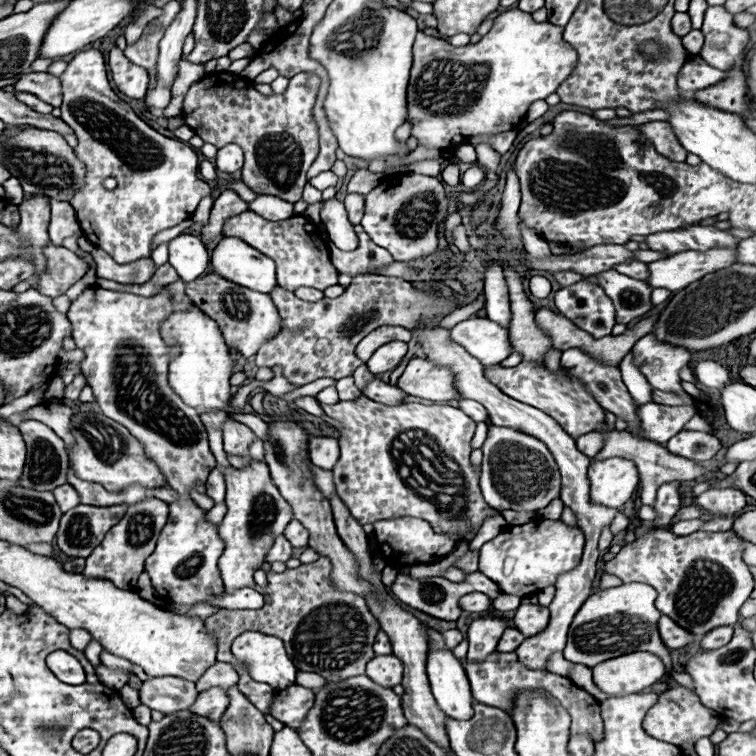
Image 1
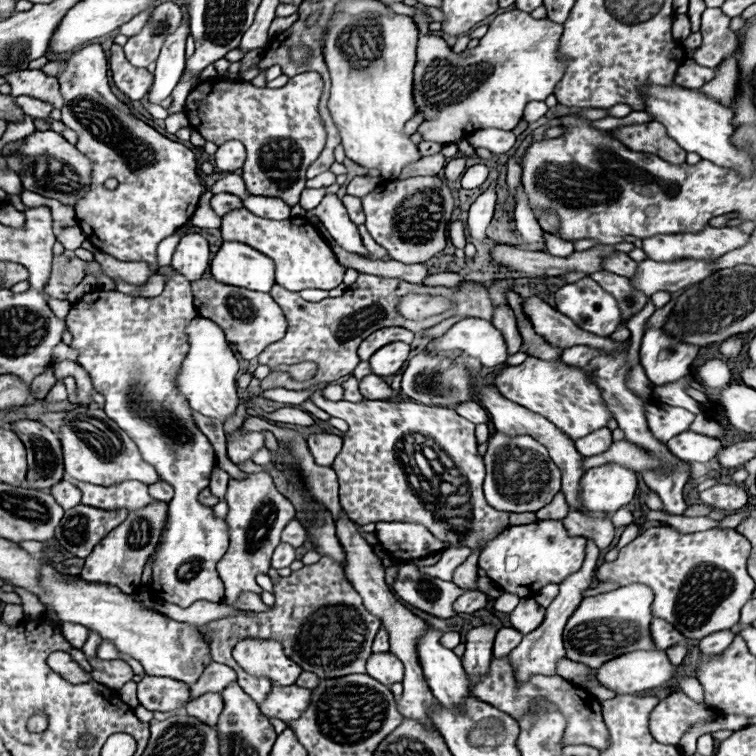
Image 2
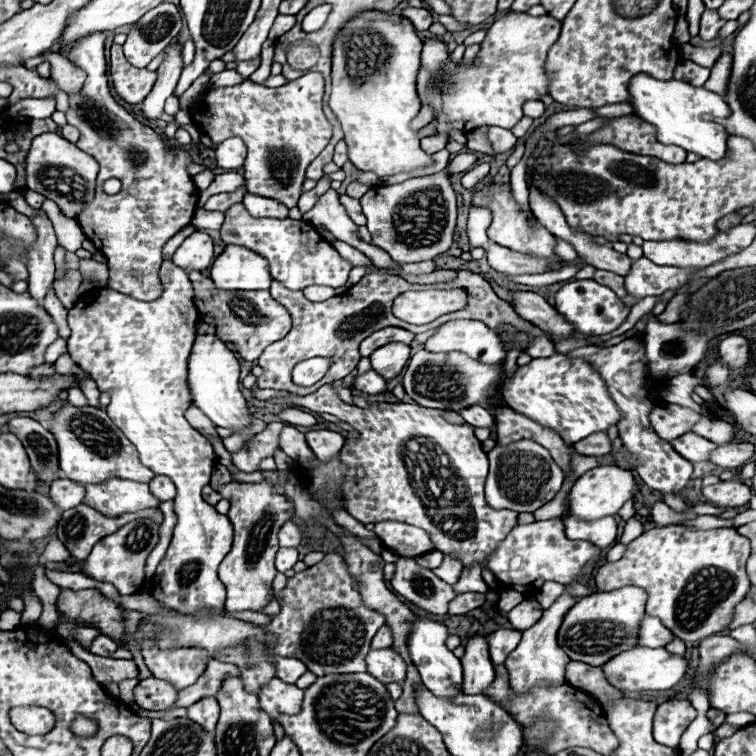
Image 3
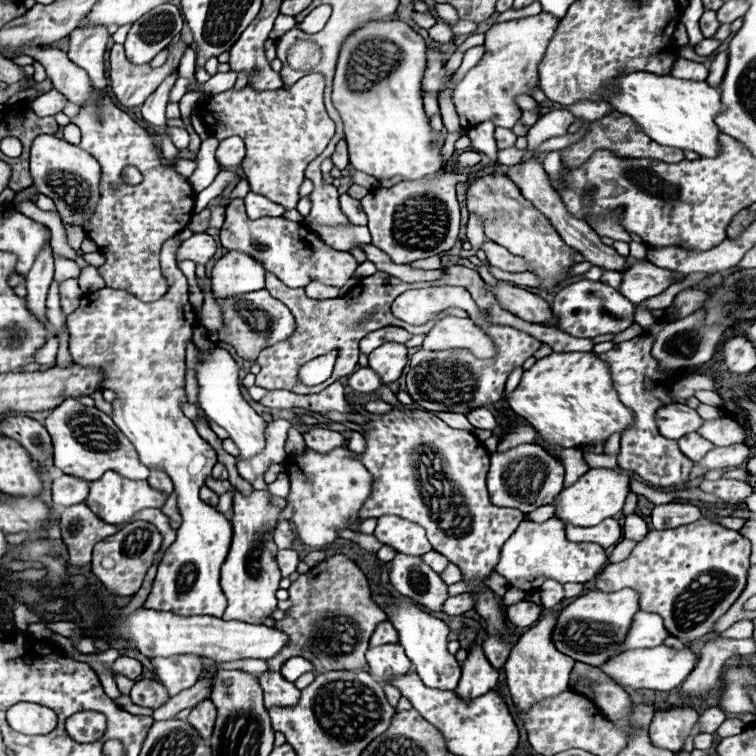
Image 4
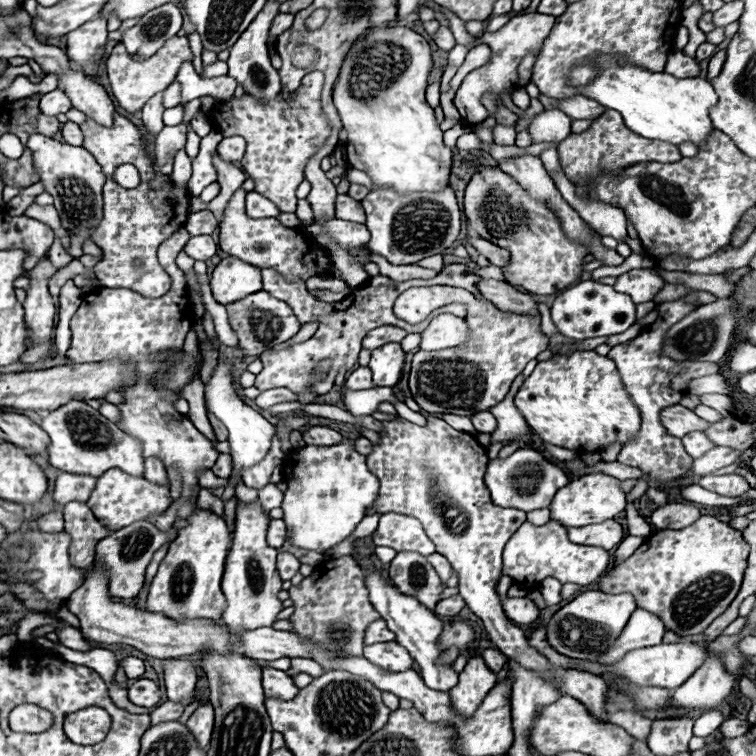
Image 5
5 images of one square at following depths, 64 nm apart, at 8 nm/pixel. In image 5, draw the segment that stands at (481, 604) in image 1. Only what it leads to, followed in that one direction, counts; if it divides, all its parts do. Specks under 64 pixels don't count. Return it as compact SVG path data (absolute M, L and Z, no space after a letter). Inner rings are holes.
M454 594L454 596L450 596L450 598L440 600L440 602L436 604L436 608L434 608L434 614L436 614L436 616L456 616L464 606L466 606L464 600L462 600L458 594Z

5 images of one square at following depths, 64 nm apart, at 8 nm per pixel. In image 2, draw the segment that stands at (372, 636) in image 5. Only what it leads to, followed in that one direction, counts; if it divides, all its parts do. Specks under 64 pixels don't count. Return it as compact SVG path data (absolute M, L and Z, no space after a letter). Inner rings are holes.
M384 628L378 630L374 644L372 644L372 652L388 652L388 632Z

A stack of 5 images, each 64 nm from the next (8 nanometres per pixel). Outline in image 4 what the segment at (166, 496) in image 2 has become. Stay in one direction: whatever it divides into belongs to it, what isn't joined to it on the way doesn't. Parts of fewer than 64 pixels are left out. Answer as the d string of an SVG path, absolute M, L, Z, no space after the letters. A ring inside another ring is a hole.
M150 470L150 476L148 476L148 484L156 490L162 490L166 494L172 494L172 480L168 478L166 472L162 470Z

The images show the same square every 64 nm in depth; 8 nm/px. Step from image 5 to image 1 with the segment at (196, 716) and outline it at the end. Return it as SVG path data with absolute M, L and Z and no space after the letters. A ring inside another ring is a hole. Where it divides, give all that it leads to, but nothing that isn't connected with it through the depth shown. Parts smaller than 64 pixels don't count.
M210 688L208 692L200 692L196 702L188 708L192 714L204 716L212 722L218 722L224 708L228 708L228 696L222 688Z

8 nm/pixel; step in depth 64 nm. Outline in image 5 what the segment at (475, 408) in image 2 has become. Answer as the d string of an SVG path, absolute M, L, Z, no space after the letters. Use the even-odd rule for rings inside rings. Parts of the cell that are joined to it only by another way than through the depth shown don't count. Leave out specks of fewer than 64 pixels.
M488 410L486 412L476 412L476 416L472 416L472 424L478 432L492 434L496 430L496 418Z

